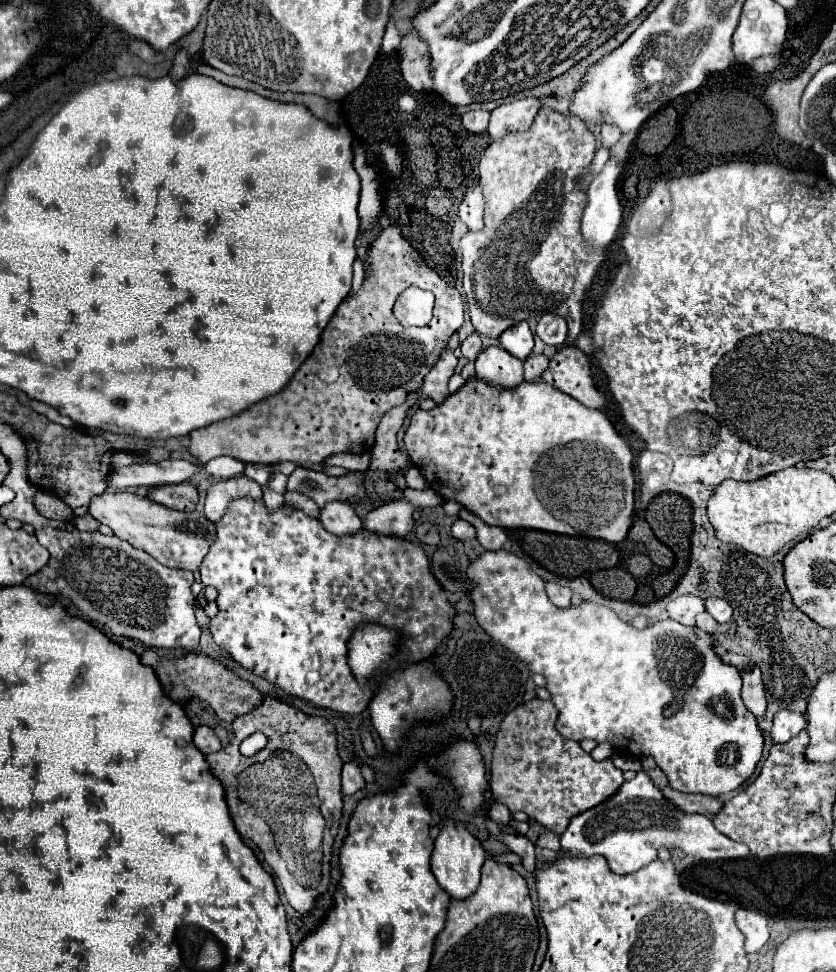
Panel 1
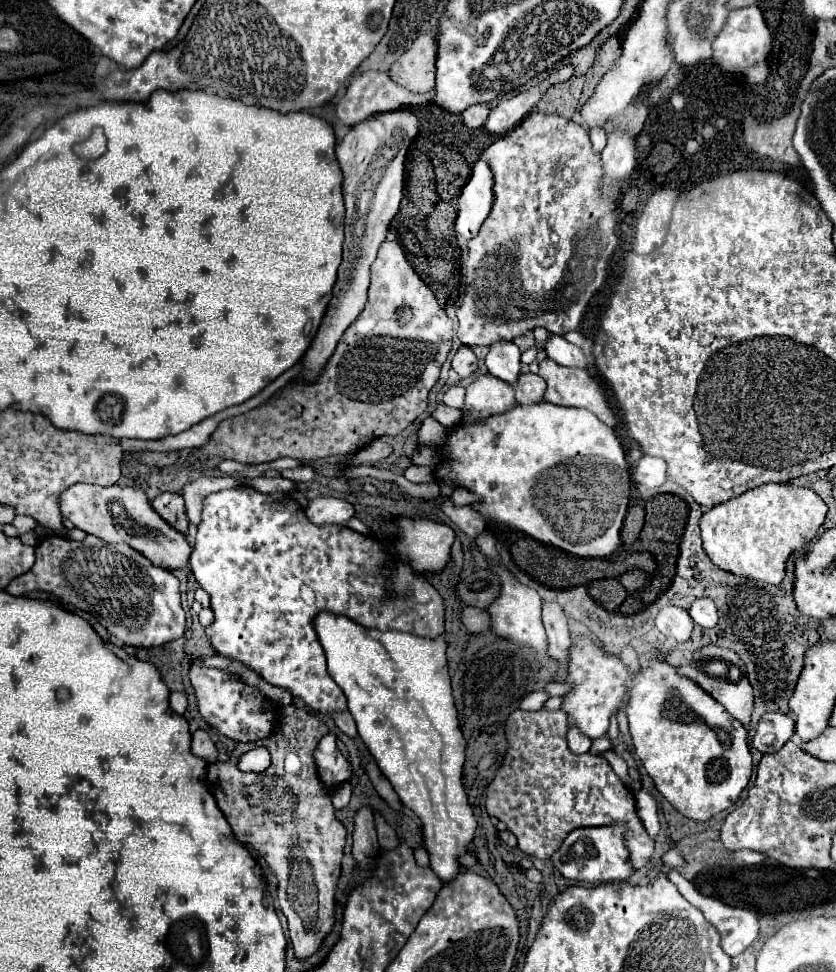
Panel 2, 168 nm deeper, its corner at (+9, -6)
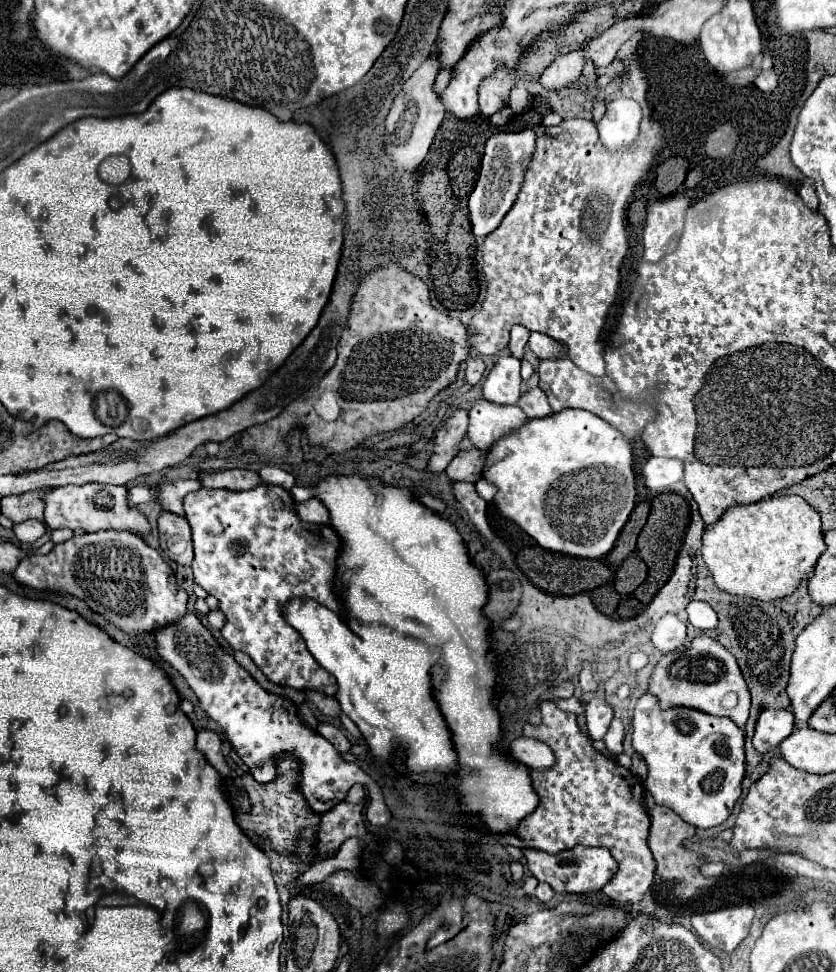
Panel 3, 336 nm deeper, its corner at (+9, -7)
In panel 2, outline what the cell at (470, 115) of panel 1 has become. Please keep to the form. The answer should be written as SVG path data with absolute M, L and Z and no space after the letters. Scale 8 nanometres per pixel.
M474 104L474 106L468 106L464 112L462 112L462 118L464 118L464 126L466 128L480 128L484 124L484 120L488 118L488 106L486 104Z

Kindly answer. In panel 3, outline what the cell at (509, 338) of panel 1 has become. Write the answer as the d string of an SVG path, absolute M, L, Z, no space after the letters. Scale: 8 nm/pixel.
M500 357L488 373L482 385L482 393L490 403L514 405L520 397L520 385L520 361L514 357Z

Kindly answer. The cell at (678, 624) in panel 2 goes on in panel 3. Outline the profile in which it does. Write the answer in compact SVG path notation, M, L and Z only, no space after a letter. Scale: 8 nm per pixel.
M664 615L652 633L652 643L658 651L668 653L680 649L686 639L686 623L676 615Z

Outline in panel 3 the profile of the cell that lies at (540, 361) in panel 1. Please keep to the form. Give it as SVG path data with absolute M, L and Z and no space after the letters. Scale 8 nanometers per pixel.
M542 389L526 391L526 395L520 397L518 407L520 407L530 419L540 419L540 417L552 415L552 409L550 409L548 399L546 399L546 395L544 395Z

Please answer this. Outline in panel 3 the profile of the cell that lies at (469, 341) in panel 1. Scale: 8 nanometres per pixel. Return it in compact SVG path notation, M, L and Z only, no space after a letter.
M470 357L470 359L466 361L466 379L468 379L468 383L470 383L470 385L480 383L480 379L482 379L482 375L484 375L484 369L486 369L486 365L484 365L482 359Z

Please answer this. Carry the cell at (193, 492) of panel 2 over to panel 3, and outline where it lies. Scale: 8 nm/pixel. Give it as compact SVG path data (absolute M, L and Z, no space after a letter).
M176 479L176 481L160 481L156 485L156 501L162 511L170 511L176 515L184 515L182 499L190 493L200 489L200 481L192 479Z

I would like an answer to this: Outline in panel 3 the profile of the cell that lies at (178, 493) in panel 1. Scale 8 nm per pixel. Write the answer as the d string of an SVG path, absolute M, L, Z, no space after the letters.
M162 511L158 517L158 533L160 533L160 547L166 553L166 557L182 567L190 567L194 553L188 521L174 513Z

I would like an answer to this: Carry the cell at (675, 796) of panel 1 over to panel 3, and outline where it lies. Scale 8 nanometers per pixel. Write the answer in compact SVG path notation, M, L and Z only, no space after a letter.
M738 905L712 913L692 915L692 927L710 947L730 953L748 935L752 919L754 909L750 905Z

